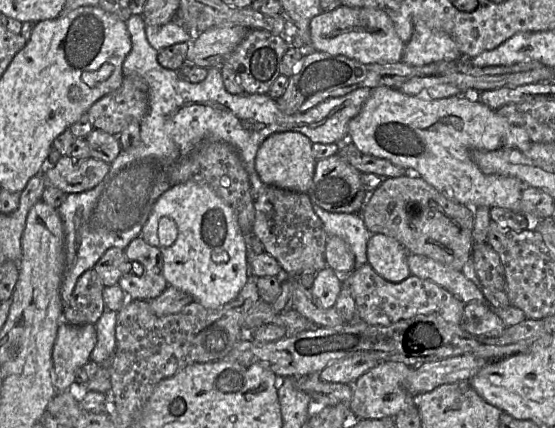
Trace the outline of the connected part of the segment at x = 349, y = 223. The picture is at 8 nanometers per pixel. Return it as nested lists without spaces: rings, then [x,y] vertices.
[[[315,205],[313,208],[328,237],[339,237],[348,244],[354,254],[355,269],[367,264],[367,242],[372,234],[360,214],[334,213]]]

